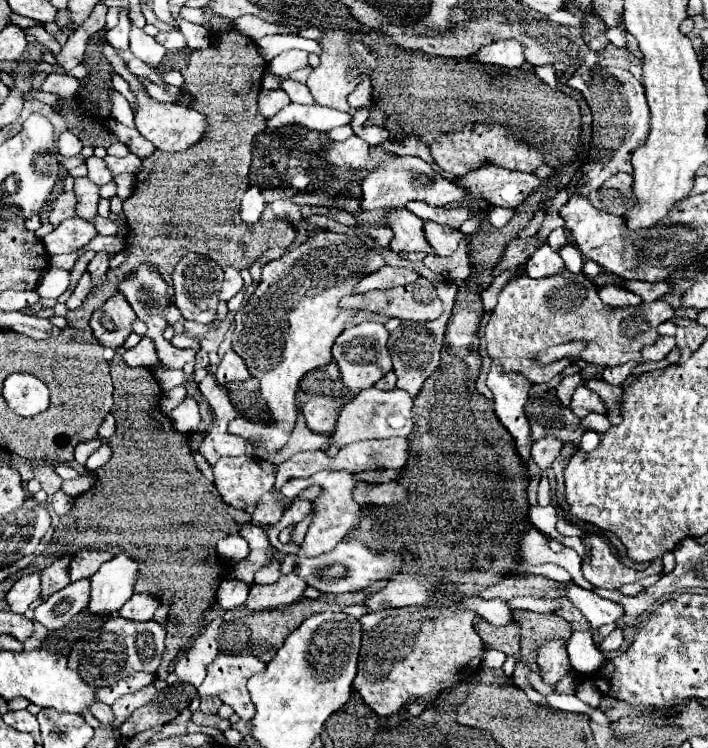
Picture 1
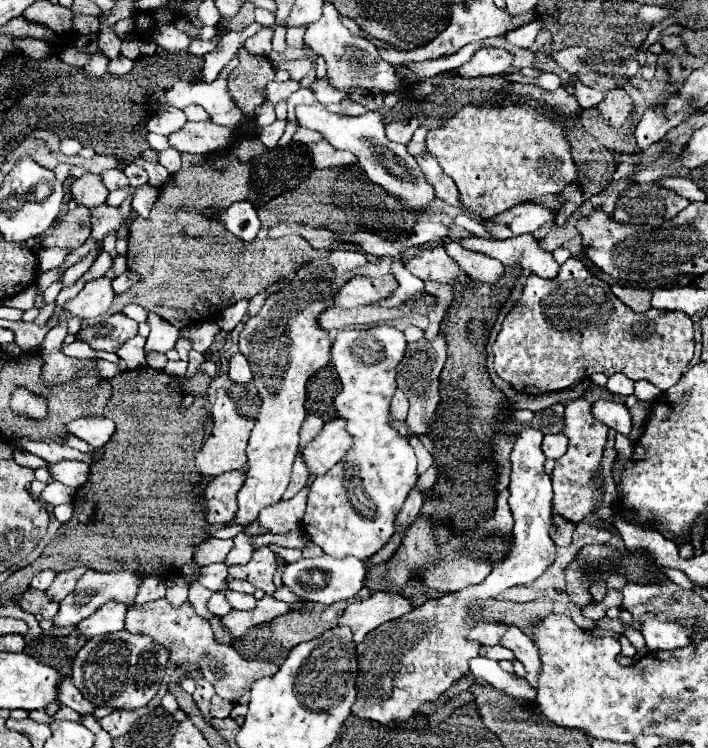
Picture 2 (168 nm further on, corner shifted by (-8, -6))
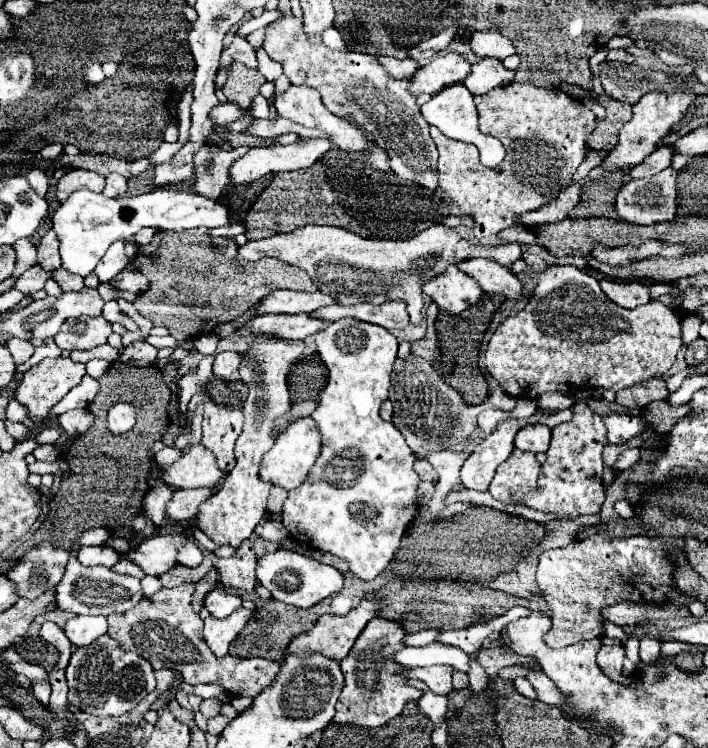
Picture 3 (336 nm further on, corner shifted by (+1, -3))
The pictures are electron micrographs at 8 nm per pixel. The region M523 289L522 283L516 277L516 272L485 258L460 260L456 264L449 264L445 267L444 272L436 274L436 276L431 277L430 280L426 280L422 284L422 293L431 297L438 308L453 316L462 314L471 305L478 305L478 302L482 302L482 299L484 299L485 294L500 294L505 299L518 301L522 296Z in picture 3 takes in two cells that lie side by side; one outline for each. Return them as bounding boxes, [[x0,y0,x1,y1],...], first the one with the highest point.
[[456,258,524,301],[422,264,485,316]]

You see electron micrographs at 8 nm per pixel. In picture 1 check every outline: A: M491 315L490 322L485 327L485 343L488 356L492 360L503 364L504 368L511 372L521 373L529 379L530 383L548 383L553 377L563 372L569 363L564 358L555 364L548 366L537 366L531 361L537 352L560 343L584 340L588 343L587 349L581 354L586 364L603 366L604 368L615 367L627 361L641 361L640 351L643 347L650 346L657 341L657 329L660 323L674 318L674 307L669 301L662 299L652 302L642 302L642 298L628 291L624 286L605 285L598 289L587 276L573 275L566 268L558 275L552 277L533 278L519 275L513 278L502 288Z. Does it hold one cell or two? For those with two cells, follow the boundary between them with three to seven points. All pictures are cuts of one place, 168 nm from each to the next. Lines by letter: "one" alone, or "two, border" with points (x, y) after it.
A: two, border (598, 289), (597, 295), (606, 304), (611, 306), (630, 306), (642, 303)

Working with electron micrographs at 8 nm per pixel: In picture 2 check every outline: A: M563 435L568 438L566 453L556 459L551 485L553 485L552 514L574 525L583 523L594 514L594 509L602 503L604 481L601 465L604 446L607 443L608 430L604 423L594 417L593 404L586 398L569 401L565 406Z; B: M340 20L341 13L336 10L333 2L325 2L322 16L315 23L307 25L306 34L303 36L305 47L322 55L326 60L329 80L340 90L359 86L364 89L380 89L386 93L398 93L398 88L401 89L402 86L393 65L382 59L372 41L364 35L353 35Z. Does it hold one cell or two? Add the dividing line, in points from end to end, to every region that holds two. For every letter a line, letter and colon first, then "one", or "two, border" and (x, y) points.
A: one
B: one

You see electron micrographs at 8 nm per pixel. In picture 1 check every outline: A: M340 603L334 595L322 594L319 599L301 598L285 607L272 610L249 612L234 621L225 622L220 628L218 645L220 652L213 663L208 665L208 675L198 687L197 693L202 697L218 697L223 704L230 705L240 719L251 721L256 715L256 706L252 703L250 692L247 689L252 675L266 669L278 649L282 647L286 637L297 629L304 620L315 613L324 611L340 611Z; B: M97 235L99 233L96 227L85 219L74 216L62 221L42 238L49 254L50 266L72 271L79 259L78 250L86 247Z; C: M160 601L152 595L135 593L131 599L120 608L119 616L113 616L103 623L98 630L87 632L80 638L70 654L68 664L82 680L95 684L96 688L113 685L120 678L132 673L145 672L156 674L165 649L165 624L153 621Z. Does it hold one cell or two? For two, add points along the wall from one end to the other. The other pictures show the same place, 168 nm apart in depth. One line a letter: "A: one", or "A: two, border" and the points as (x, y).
A: two, border (221, 652), (251, 654), (265, 664)
B: two, border (76, 252), (62, 253), (49, 255)
C: two, border (119, 616), (141, 621), (152, 620)

